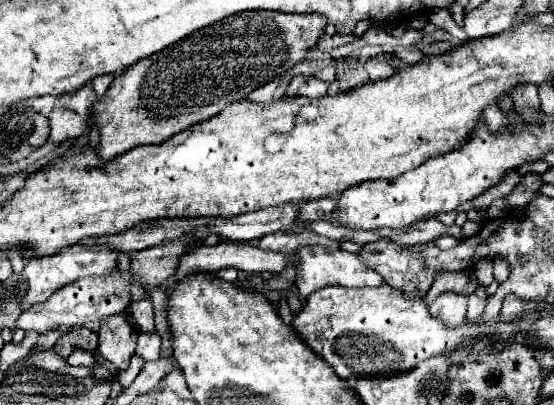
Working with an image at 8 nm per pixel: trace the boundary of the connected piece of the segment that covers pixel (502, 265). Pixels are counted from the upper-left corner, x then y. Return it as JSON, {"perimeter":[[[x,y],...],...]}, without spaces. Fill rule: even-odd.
{"perimeter":[[[497,259],[494,261],[493,274],[495,280],[497,280],[499,283],[504,282],[510,274],[508,263],[506,263],[504,259]]]}

